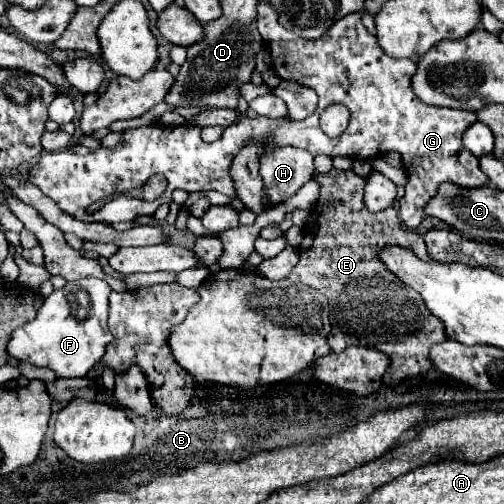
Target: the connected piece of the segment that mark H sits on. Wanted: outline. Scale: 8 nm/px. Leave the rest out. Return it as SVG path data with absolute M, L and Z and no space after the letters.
M279 147L259 159L259 173L265 185L265 205L277 207L293 197L313 177L313 155L297 147Z

